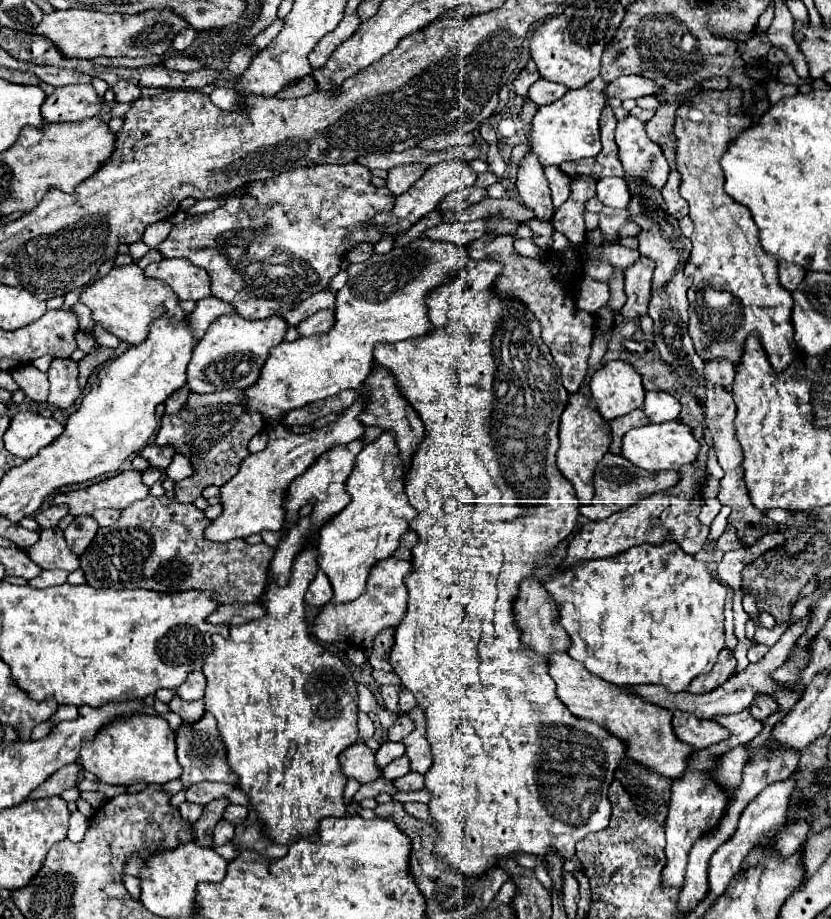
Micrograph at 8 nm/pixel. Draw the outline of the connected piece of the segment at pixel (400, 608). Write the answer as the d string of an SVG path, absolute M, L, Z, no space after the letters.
M396 558L380 560L370 570L366 592L360 598L352 600L350 604L328 604L322 608L322 612L314 620L314 628L312 628L314 636L320 642L346 642L354 648L370 650L376 636L382 630L396 628L402 622L406 614L406 600L408 600L404 578L412 570L414 570L412 564L404 560L396 560Z

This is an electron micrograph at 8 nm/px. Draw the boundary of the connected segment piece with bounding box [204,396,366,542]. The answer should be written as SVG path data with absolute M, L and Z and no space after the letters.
M360 396L352 406L348 406L334 422L320 430L310 430L306 434L292 434L282 424L272 422L268 430L268 446L262 452L250 454L242 460L240 472L220 488L220 500L224 512L214 520L204 532L208 540L226 542L234 538L248 538L262 530L280 530L284 524L284 496L288 484L304 474L324 452L334 446L346 446L362 436L358 436L358 416L366 408L366 398Z

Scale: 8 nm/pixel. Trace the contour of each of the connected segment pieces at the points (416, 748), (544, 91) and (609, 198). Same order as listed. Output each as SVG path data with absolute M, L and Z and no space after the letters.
M414 720L414 732L410 732L404 740L406 756L410 758L410 770L424 774L432 764L432 754L428 750L426 734L424 734L424 720Z
M540 78L538 82L534 82L530 86L530 92L528 92L528 98L532 102L536 102L538 106L546 106L546 104L552 104L554 100L558 100L568 88L566 86L560 86L556 82L550 82L550 80L544 80Z
M602 178L598 180L598 200L610 208L624 208L630 202L628 186L622 178Z

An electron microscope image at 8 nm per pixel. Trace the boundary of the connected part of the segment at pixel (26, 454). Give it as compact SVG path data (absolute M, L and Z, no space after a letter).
M18 412L4 434L8 452L20 458L32 458L40 448L52 444L64 426L54 418L44 418L36 412Z

